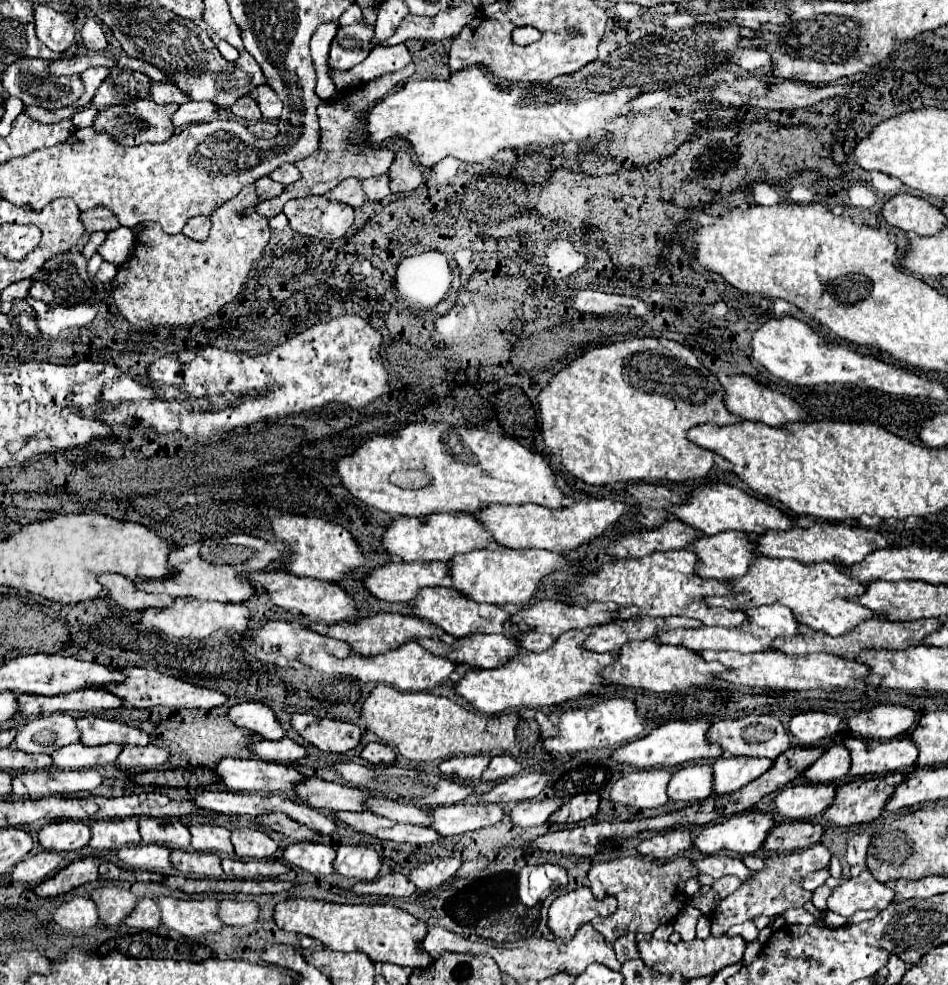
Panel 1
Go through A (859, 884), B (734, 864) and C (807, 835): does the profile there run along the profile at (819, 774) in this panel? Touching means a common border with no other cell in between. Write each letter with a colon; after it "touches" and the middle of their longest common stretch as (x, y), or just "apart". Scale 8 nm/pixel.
A: apart
B: apart
C: apart

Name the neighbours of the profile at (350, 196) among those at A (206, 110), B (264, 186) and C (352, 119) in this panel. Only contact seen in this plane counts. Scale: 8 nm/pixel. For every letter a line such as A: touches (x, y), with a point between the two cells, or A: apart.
A: apart
B: apart
C: touches (340, 182)

